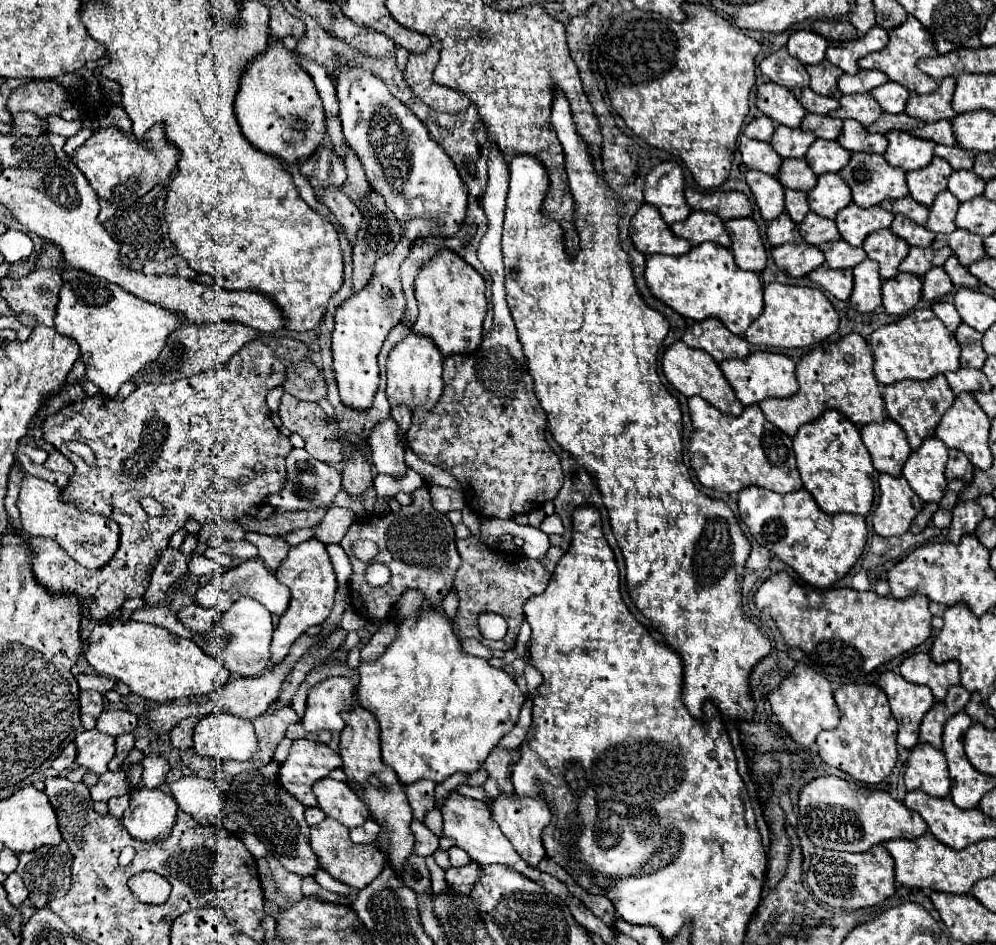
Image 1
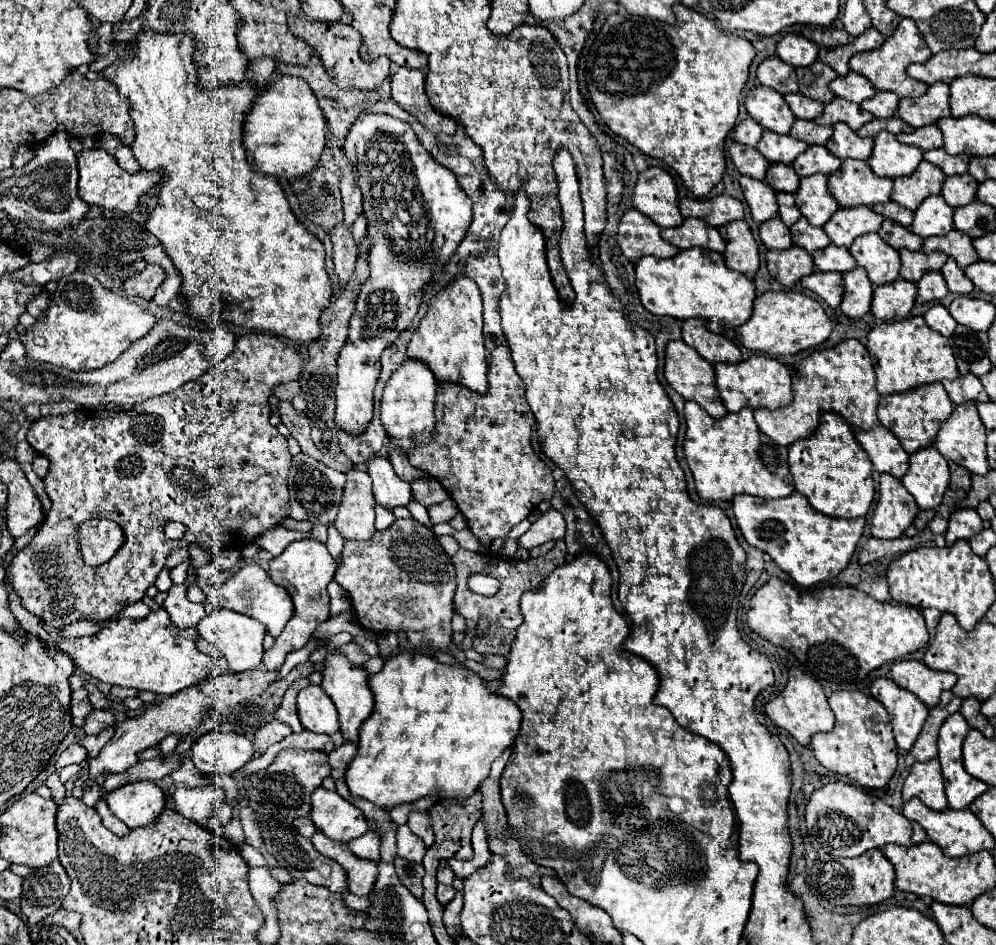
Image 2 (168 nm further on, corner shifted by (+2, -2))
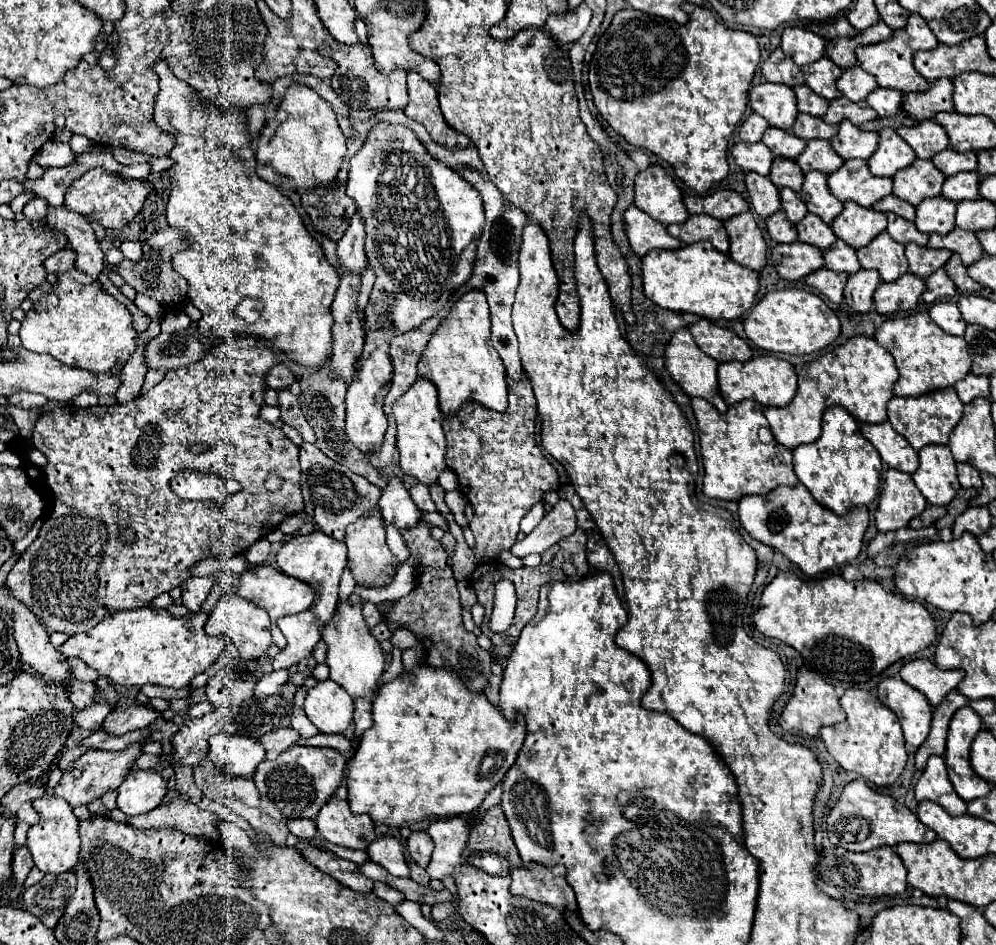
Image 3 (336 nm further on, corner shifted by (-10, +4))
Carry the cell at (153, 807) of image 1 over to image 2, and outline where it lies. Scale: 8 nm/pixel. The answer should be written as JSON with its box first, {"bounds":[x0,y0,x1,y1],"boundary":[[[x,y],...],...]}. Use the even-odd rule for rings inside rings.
{"bounds":[103,781,165,829],"boundary":[[[153,781],[127,783],[107,793],[103,799],[111,813],[131,829],[153,823],[165,807],[163,791]]]}

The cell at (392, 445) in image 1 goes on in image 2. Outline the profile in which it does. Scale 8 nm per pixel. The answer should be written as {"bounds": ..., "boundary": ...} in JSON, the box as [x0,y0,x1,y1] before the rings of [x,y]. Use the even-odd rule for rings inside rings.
{"bounds":[369,457,411,509],"boundary":[[[373,457],[369,461],[369,475],[373,479],[375,503],[385,509],[405,507],[411,501],[411,485],[401,481],[385,457]]]}

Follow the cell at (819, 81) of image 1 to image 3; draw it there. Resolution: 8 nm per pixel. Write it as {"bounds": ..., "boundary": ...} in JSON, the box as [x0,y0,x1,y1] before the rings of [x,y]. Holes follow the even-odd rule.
{"bounds":[801,57,843,99],"boundary":[[[821,57],[819,61],[811,63],[811,65],[803,65],[801,67],[803,77],[805,77],[805,85],[811,87],[817,95],[825,97],[825,99],[837,99],[841,93],[837,89],[837,79],[843,73],[843,69],[839,69],[829,57]]]}

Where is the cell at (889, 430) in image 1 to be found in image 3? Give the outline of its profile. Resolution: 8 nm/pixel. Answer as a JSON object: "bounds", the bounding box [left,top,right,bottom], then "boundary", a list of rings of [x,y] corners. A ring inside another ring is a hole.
{"bounds":[861,421,919,473],"boundary":[[[889,421],[877,423],[877,425],[863,425],[861,427],[867,441],[873,443],[873,447],[879,451],[881,459],[893,467],[901,469],[903,473],[915,473],[919,467],[917,451],[909,445],[909,441],[899,435]]]}

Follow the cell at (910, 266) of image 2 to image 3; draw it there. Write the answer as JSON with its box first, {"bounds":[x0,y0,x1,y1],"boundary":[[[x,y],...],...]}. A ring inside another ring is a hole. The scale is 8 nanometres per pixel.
{"bounds":[905,243,951,279],"boundary":[[[907,243],[905,245],[905,255],[907,255],[907,261],[909,261],[911,273],[915,273],[921,279],[927,279],[933,271],[945,267],[945,263],[951,257],[951,251],[947,251],[947,249],[929,249],[929,247]]]}

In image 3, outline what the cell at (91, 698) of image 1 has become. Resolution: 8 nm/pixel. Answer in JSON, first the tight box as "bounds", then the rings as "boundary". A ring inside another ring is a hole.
{"bounds":[67,679,97,709],"boundary":[[[71,679],[67,685],[71,687],[71,701],[73,701],[75,709],[85,709],[85,707],[93,705],[97,685],[83,683],[83,681],[77,681],[77,679]]]}

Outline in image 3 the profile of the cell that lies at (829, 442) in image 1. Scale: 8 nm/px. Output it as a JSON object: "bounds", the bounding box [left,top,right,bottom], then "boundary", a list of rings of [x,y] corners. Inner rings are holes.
{"bounds":[793,407,881,515],"boundary":[[[829,407],[823,415],[823,433],[809,445],[793,451],[793,465],[799,481],[811,491],[817,503],[837,515],[847,515],[857,505],[869,505],[877,499],[881,487],[881,457],[861,435],[859,423],[841,407]]]}

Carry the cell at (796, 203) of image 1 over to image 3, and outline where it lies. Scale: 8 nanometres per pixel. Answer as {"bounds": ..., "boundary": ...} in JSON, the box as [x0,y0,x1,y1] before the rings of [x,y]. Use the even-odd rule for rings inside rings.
{"bounds":[781,187,807,223],"boundary":[[[787,187],[781,189],[781,203],[783,203],[783,211],[785,211],[787,219],[793,221],[793,223],[797,223],[807,213],[807,207],[803,205],[799,193],[795,193],[795,191],[787,189]]]}

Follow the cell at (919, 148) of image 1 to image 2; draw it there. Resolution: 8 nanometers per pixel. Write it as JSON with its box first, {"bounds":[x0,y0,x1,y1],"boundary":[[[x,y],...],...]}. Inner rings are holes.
{"bounds":[869,131,923,177],"boundary":[[[881,131],[873,137],[873,153],[869,157],[871,171],[879,177],[903,177],[911,175],[919,161],[923,159],[923,151],[917,147],[907,147],[895,139],[893,133]]]}

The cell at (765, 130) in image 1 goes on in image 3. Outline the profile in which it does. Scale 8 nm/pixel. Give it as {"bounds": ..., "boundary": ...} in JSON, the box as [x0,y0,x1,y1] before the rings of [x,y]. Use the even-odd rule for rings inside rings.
{"bounds":[739,113,769,143],"boundary":[[[751,113],[751,115],[743,121],[743,125],[741,125],[741,129],[739,129],[739,137],[741,137],[741,141],[745,141],[745,143],[757,143],[757,141],[761,141],[761,137],[763,137],[763,133],[765,133],[767,127],[769,127],[769,123],[767,123],[761,115]]]}

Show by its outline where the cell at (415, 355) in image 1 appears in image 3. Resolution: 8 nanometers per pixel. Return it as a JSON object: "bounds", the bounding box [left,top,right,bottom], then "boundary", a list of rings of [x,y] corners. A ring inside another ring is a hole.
{"bounds":[393,377,447,483],"boundary":[[[417,377],[417,381],[403,393],[403,397],[399,397],[393,403],[393,415],[397,421],[397,449],[401,455],[399,465],[401,465],[403,473],[413,475],[421,483],[435,483],[439,473],[447,467],[445,465],[445,435],[443,435],[443,427],[441,427],[443,413],[439,411],[439,395],[437,395],[435,383],[429,381],[427,377]]]}

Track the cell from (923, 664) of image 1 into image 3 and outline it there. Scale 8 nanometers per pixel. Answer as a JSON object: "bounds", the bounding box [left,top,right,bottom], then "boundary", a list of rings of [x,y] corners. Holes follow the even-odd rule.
{"bounds":[901,657,965,707],"boundary":[[[925,657],[907,661],[901,667],[901,679],[911,687],[919,689],[921,693],[925,693],[925,697],[933,707],[937,707],[945,699],[945,695],[961,683],[963,677],[965,677],[963,671],[939,669],[935,663],[931,663]]]}

